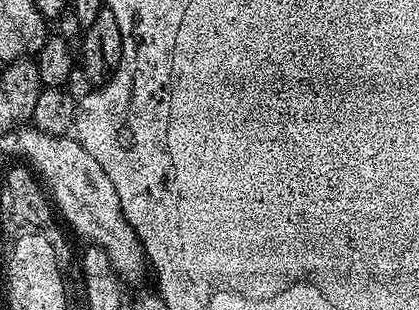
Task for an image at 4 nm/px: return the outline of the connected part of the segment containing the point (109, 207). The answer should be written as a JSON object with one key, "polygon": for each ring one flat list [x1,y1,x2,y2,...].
{"polygon":[[35,128,24,129,19,131,20,150,28,157,27,165,42,179,50,198,56,201,69,228,81,234,85,243,102,248,110,256,121,283,140,282,144,274,146,278,150,267,144,249,134,228,130,228,124,218,120,193,114,192,114,184,110,184,110,176,102,172,102,164,98,164,98,160,94,160,75,137,50,136]]}

